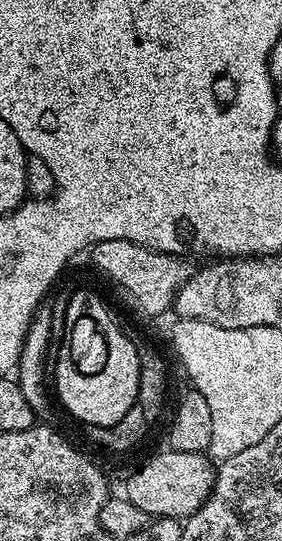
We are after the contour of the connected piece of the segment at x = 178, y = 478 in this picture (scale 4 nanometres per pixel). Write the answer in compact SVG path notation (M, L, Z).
M163 451L152 457L128 481L126 496L134 507L142 507L149 518L175 517L183 519L198 511L212 493L214 465L204 453L174 453Z

